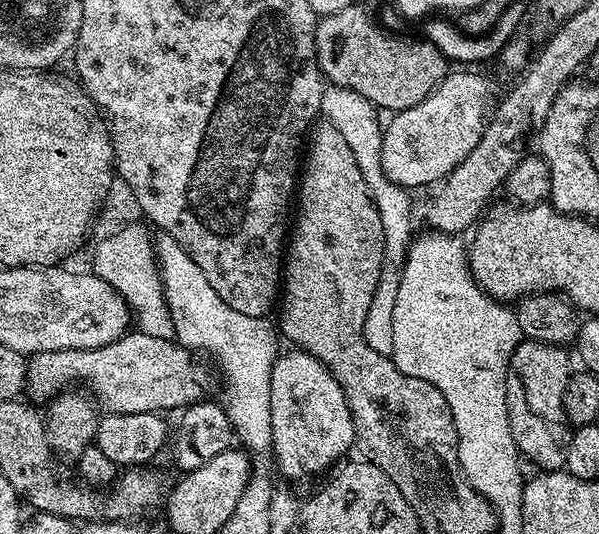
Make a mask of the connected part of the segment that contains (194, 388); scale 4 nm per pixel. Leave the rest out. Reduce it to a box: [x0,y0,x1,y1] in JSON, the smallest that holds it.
[25,330,206,416]

